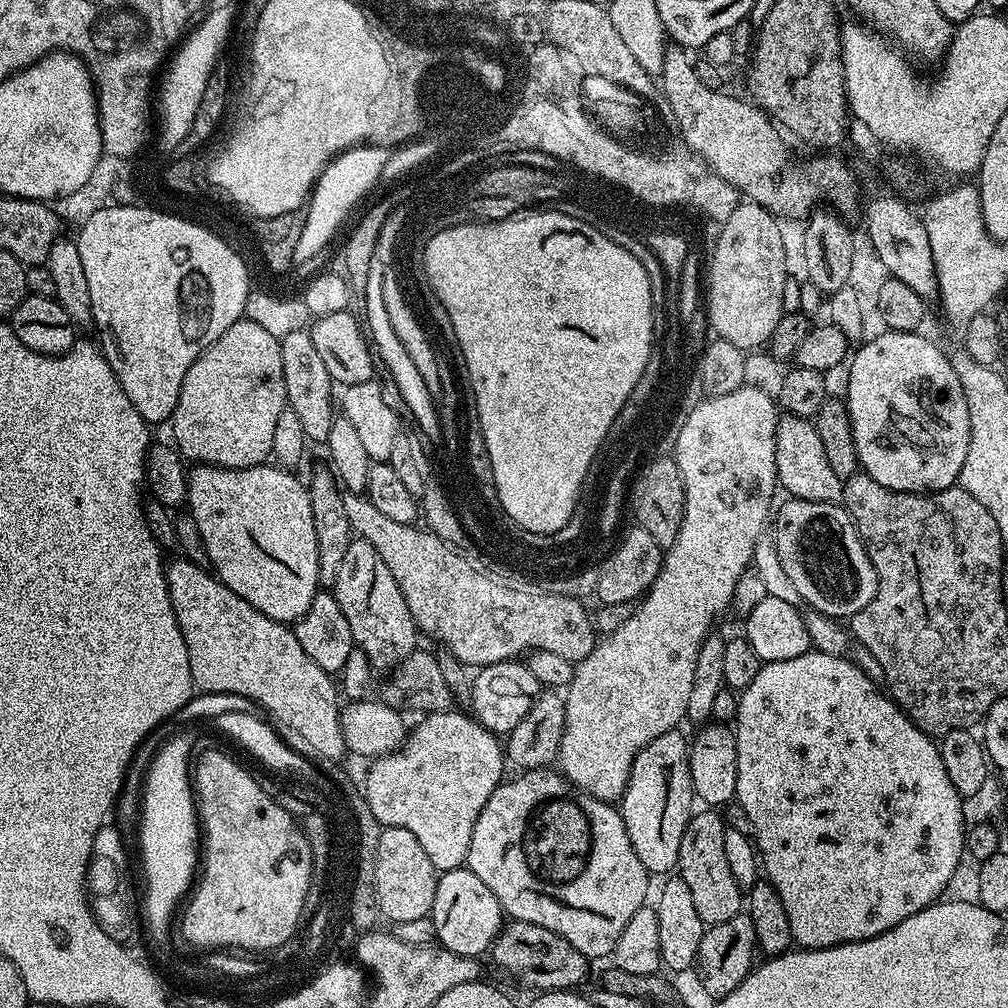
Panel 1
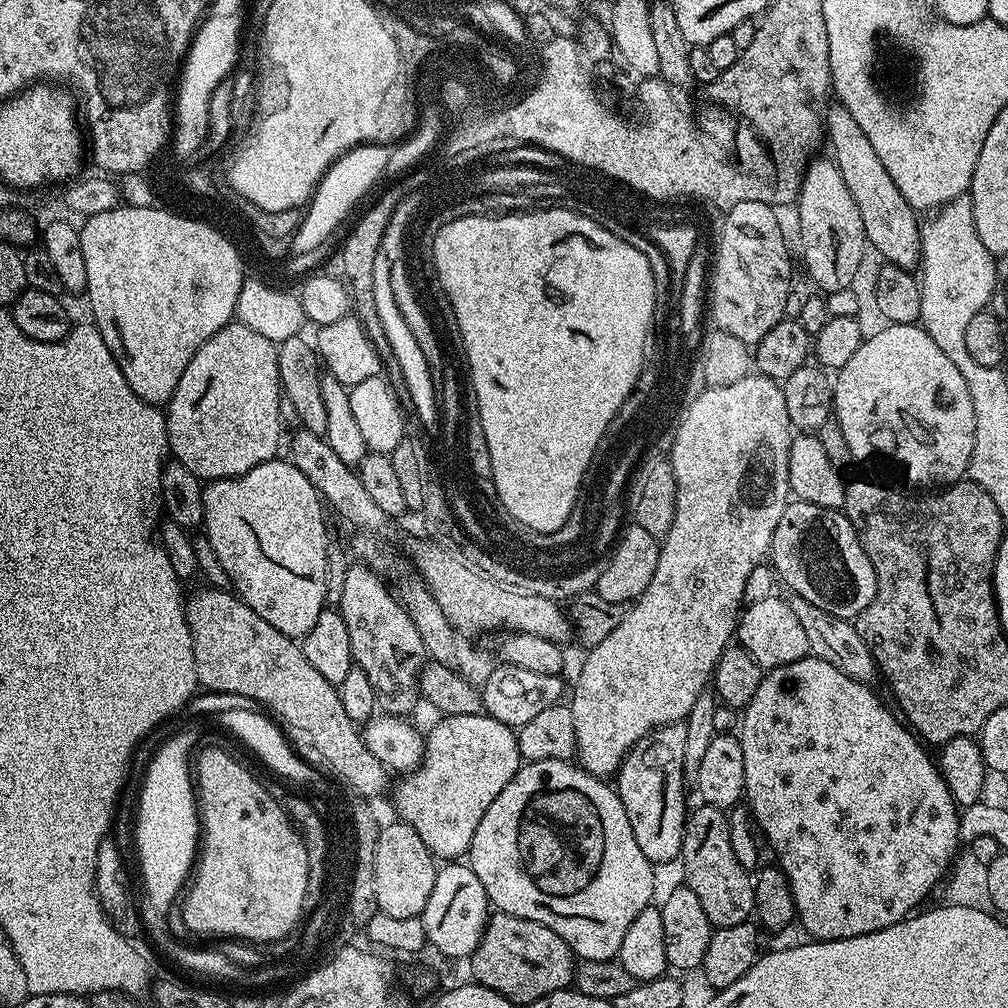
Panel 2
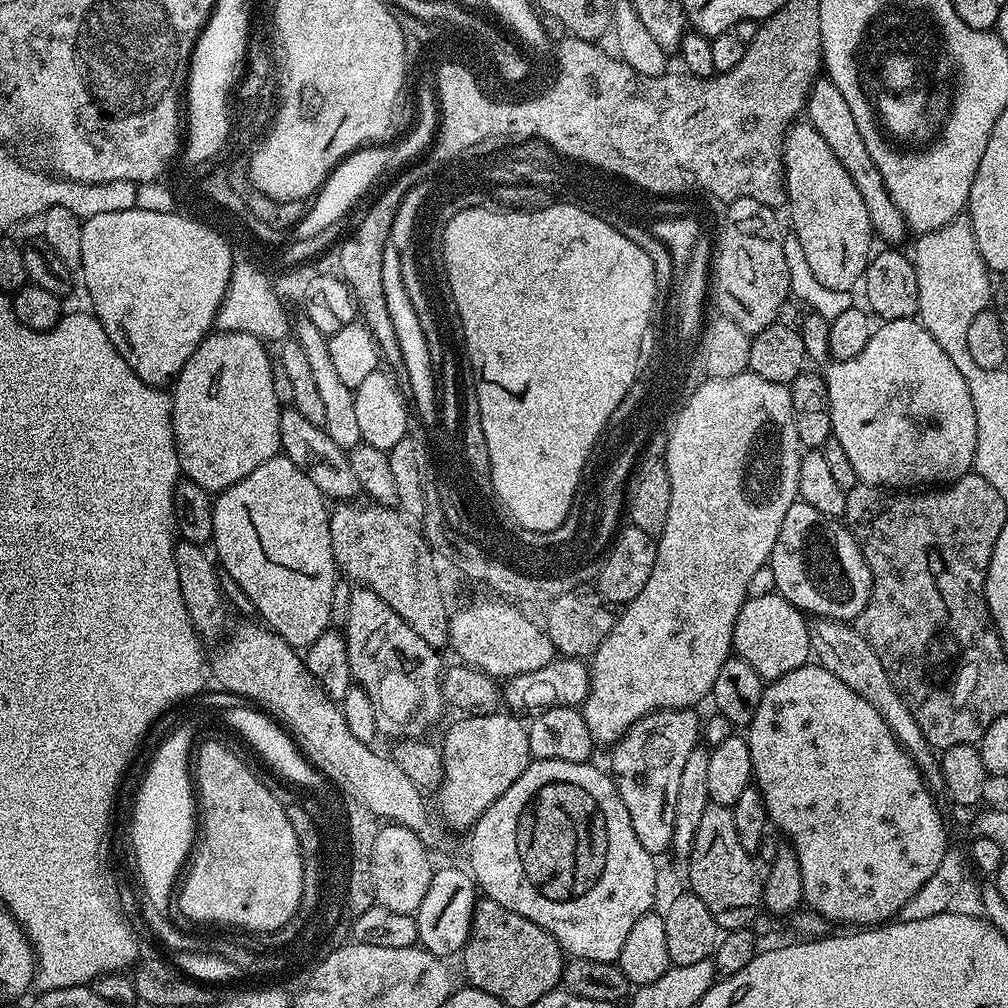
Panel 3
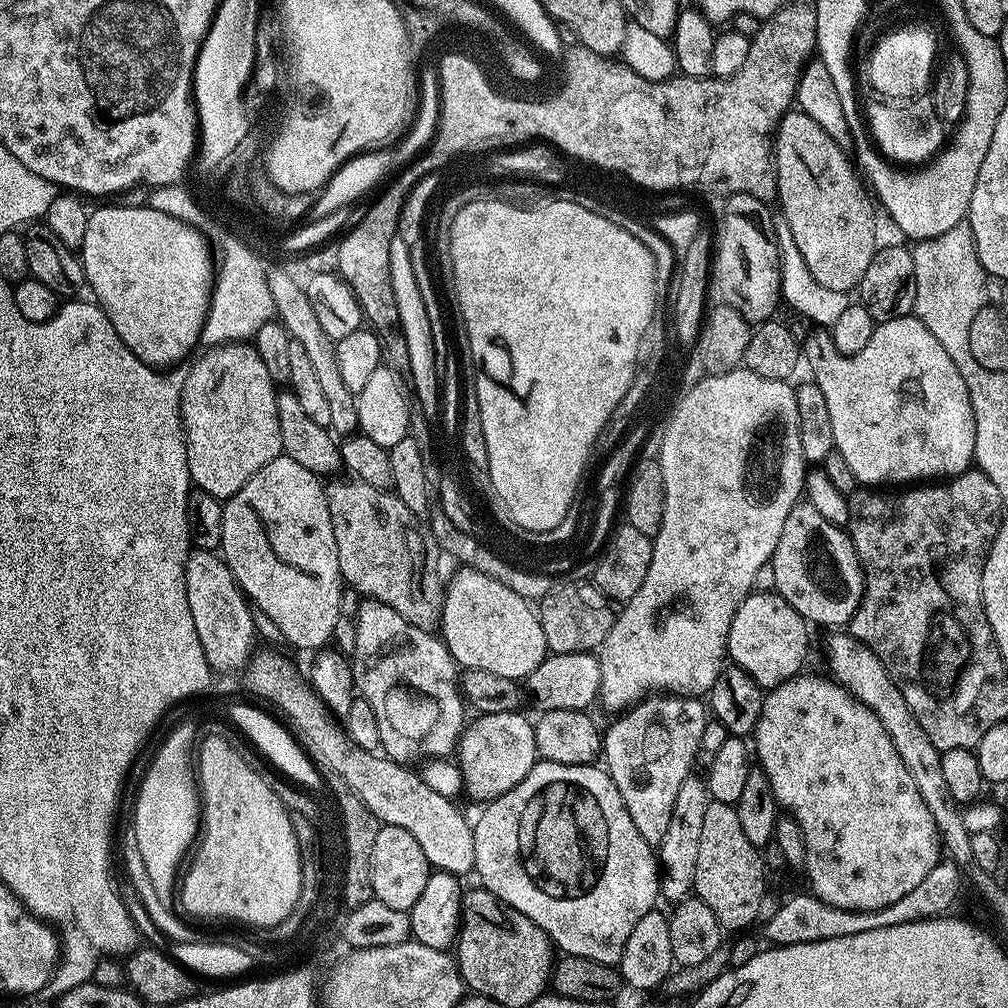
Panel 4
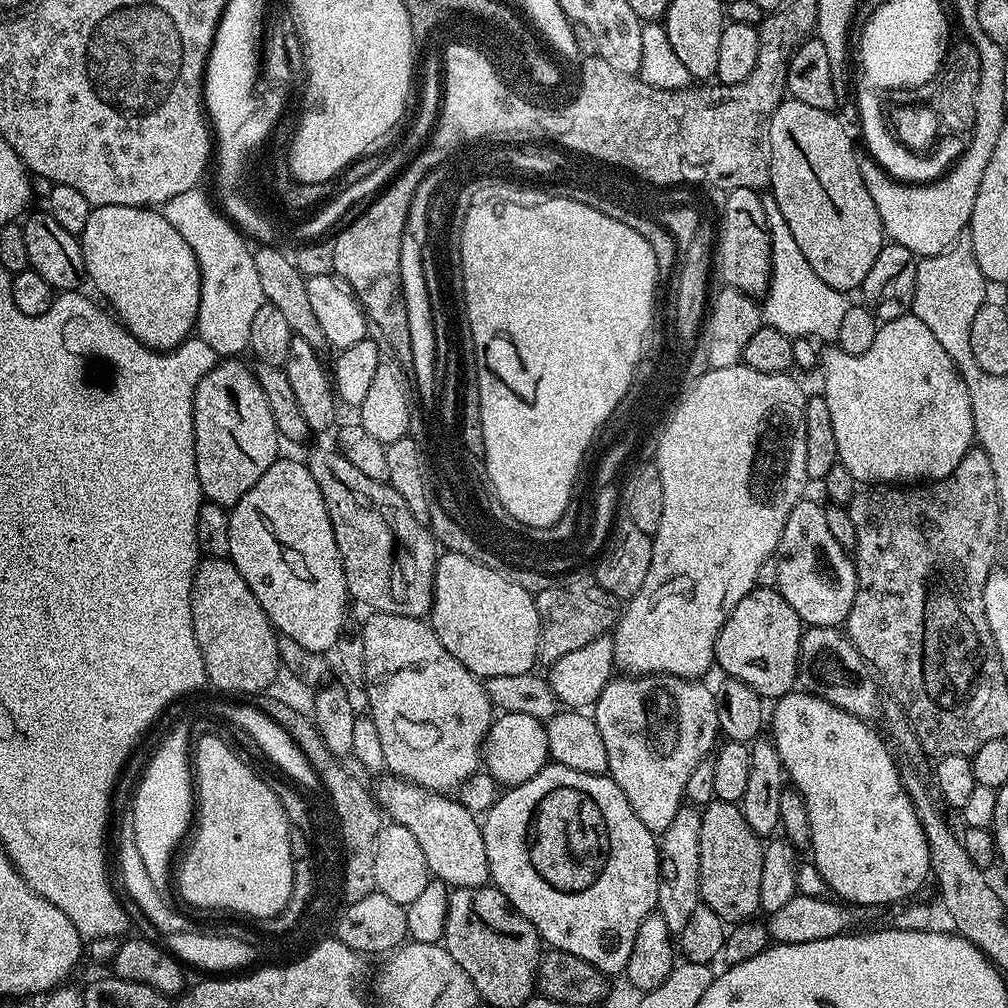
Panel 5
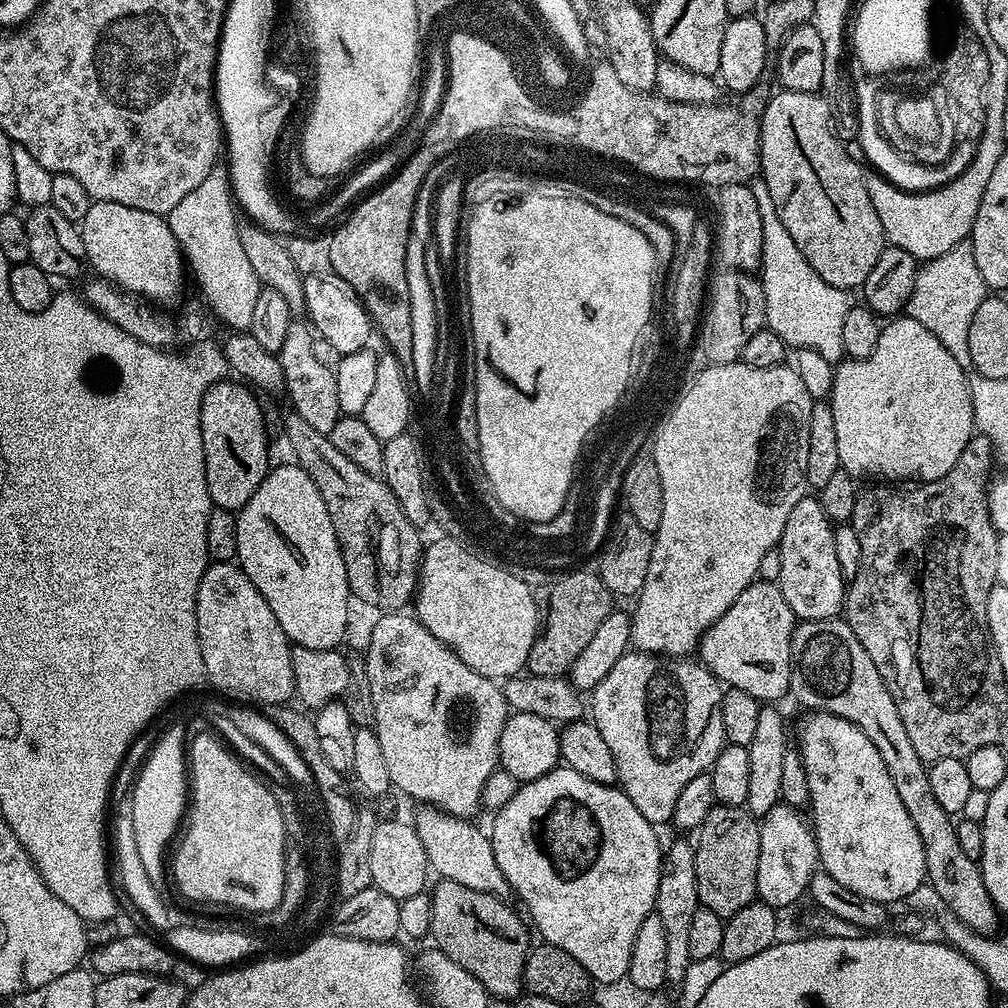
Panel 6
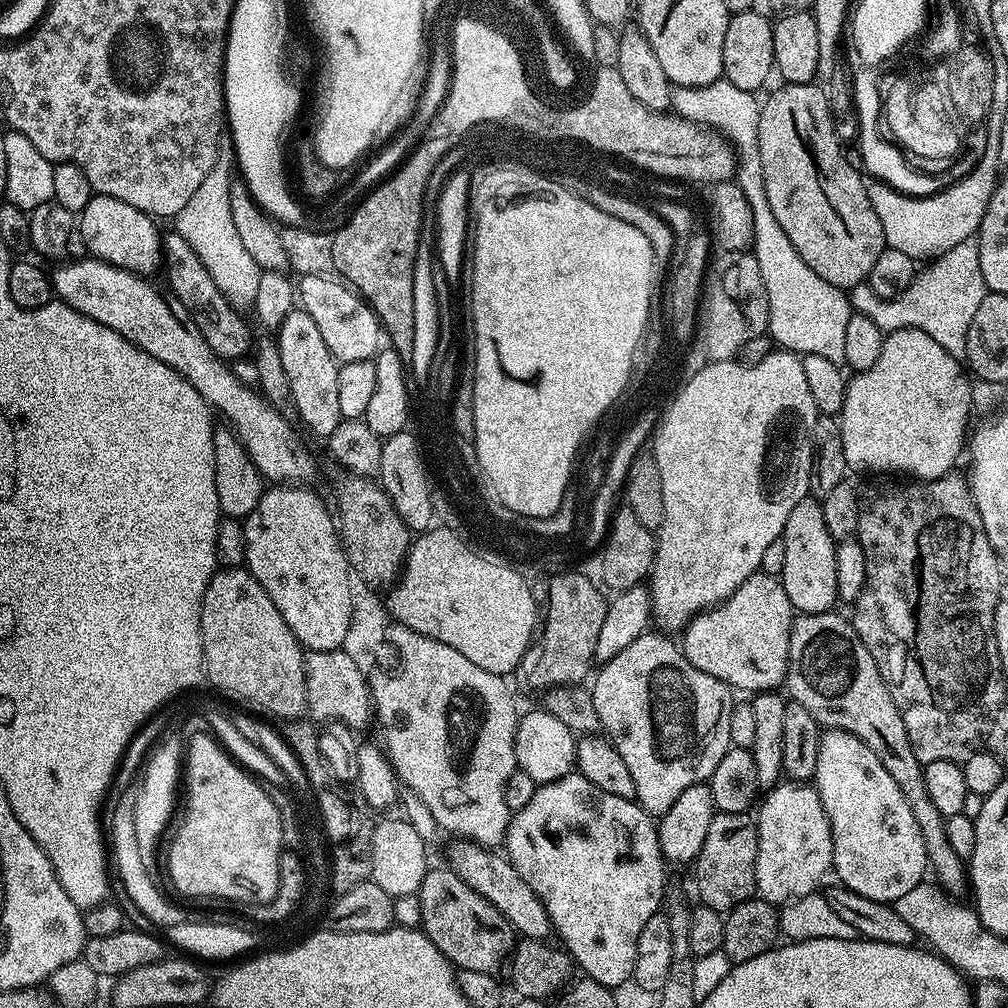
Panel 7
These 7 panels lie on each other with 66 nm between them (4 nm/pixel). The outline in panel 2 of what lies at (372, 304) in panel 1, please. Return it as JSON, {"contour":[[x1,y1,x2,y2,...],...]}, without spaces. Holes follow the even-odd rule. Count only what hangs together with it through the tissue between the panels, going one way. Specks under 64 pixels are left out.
{"contour":[[385,255,377,256,374,266,374,306,371,311,374,313,374,320,376,316,375,323,384,335,383,343,388,344,389,350,392,351,391,363,395,364,398,370,402,370,403,391,408,391,408,400,412,403,421,426,435,429,438,424,438,401,434,382,430,378,430,366,426,366,426,357,422,355,418,342,414,342,414,334,410,334,410,326,406,326,406,318,402,318,402,310,398,310,398,302,394,302,394,290,390,290]]}

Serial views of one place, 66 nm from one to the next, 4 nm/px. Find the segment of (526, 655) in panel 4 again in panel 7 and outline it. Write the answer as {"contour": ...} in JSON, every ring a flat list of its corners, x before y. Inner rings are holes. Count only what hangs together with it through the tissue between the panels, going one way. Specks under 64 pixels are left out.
{"contour":[[433,526,427,532,421,532,411,541,411,547,408,549,408,555,403,562,402,571,399,573,398,579,391,585,388,598,386,597,387,615,391,617,395,623,406,626,410,630,414,630,418,634,422,634,426,638,434,638,438,642,442,642,446,646,451,646,453,650,458,650,458,654,463,656,470,662,474,662,474,666,482,666,482,670,490,670,490,674,498,674,507,677,509,674,515,673,516,667,520,665,521,658,526,654,526,650,532,644,532,637,536,635,536,603,534,602,534,594,532,593,533,585,526,579,521,571,517,570,511,563,503,562,499,564,491,555,479,556,474,549,468,544,463,544,459,540,457,533,451,528,443,526]]}

